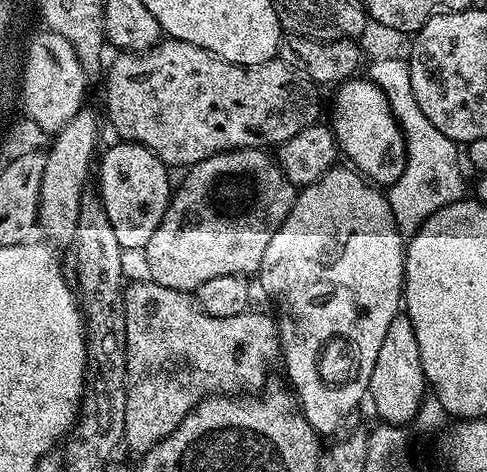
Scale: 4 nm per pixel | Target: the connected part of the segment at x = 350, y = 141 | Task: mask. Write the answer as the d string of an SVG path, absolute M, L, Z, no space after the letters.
M367 78L343 81L337 87L330 127L337 147L361 175L378 186L390 186L405 169L404 133L389 106L389 100L378 85Z

